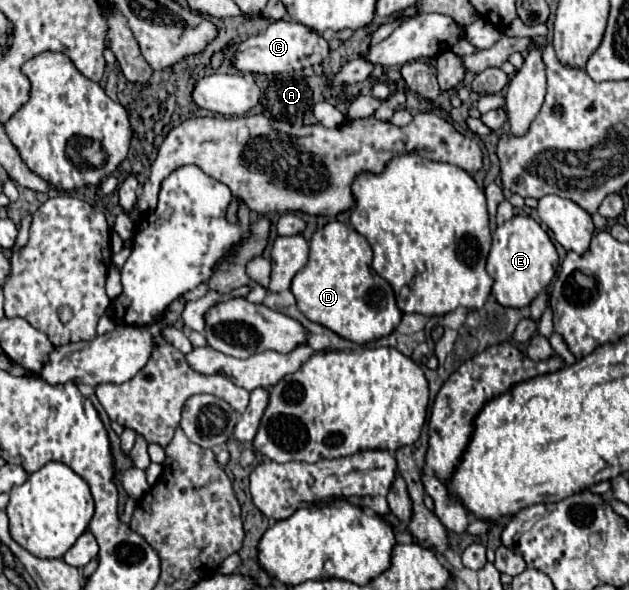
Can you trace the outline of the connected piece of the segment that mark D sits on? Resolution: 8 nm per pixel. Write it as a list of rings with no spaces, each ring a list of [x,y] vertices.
[[[328,222],[324,228],[316,230],[314,236],[310,238],[310,256],[308,256],[308,264],[304,270],[300,270],[290,286],[294,298],[296,298],[296,306],[298,310],[312,322],[322,324],[326,328],[330,328],[332,332],[336,332],[338,336],[358,342],[358,344],[366,344],[372,340],[378,340],[382,336],[388,336],[402,318],[402,312],[396,306],[396,298],[392,292],[392,286],[380,278],[374,268],[372,268],[372,248],[366,242],[364,236],[360,236],[354,228],[346,226],[344,222]]]

